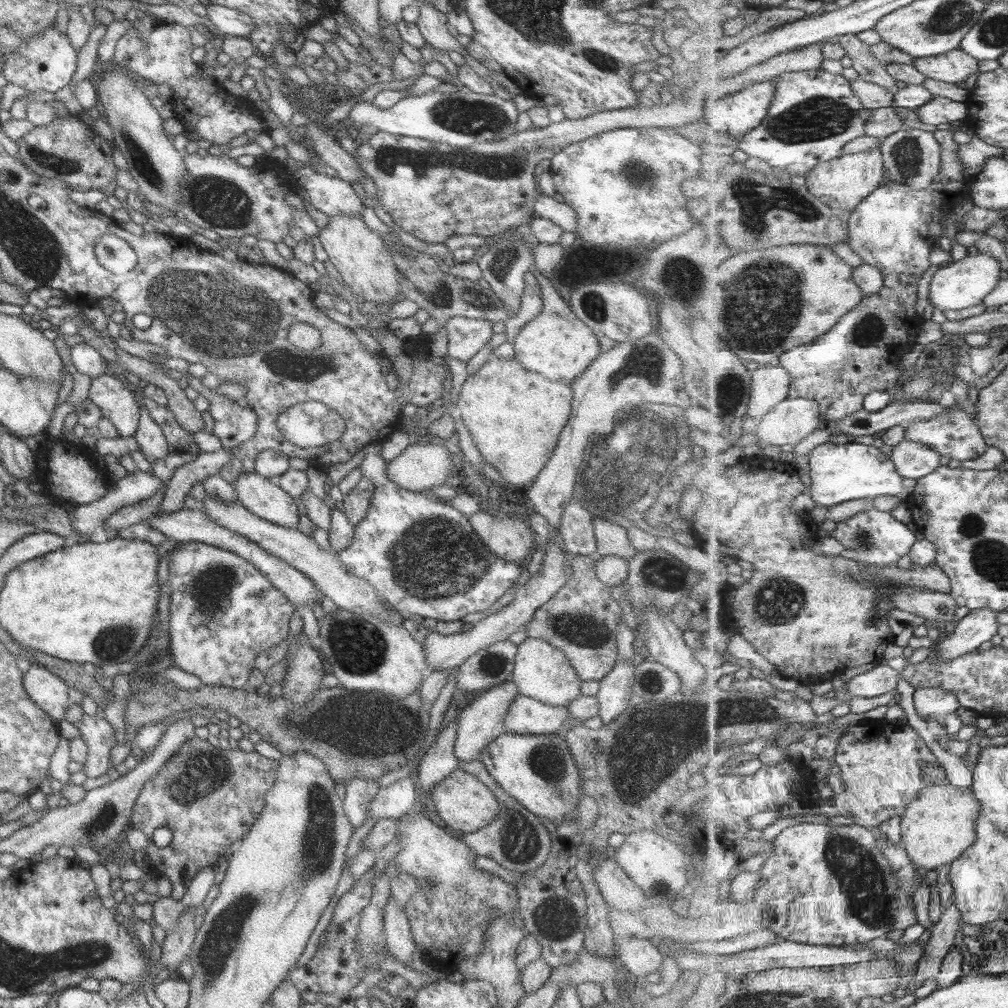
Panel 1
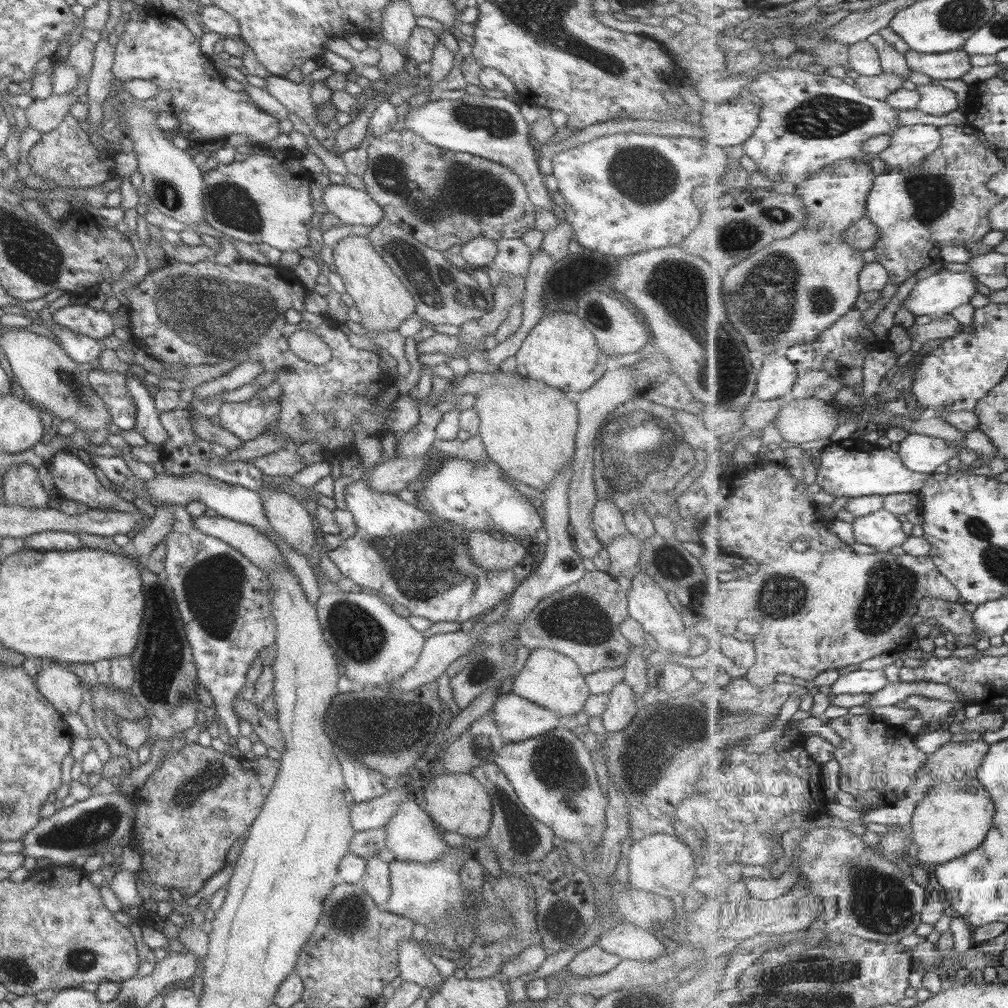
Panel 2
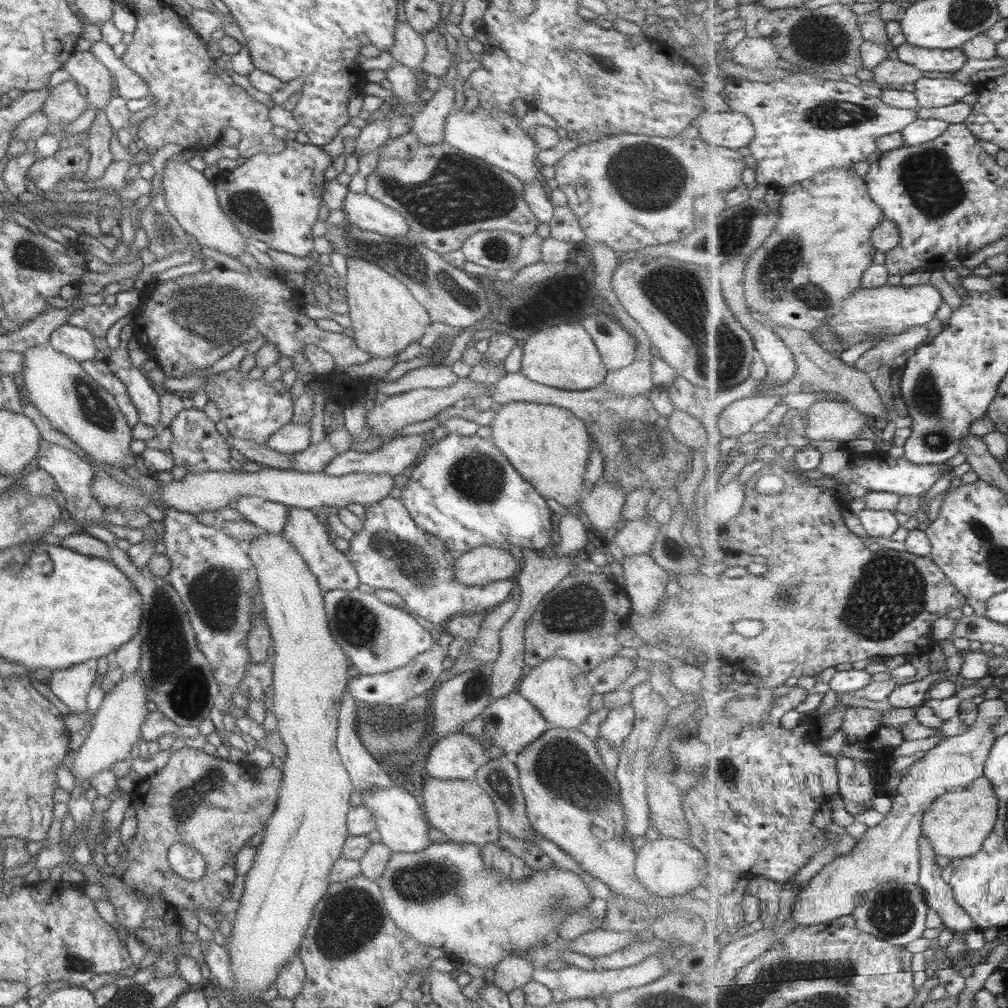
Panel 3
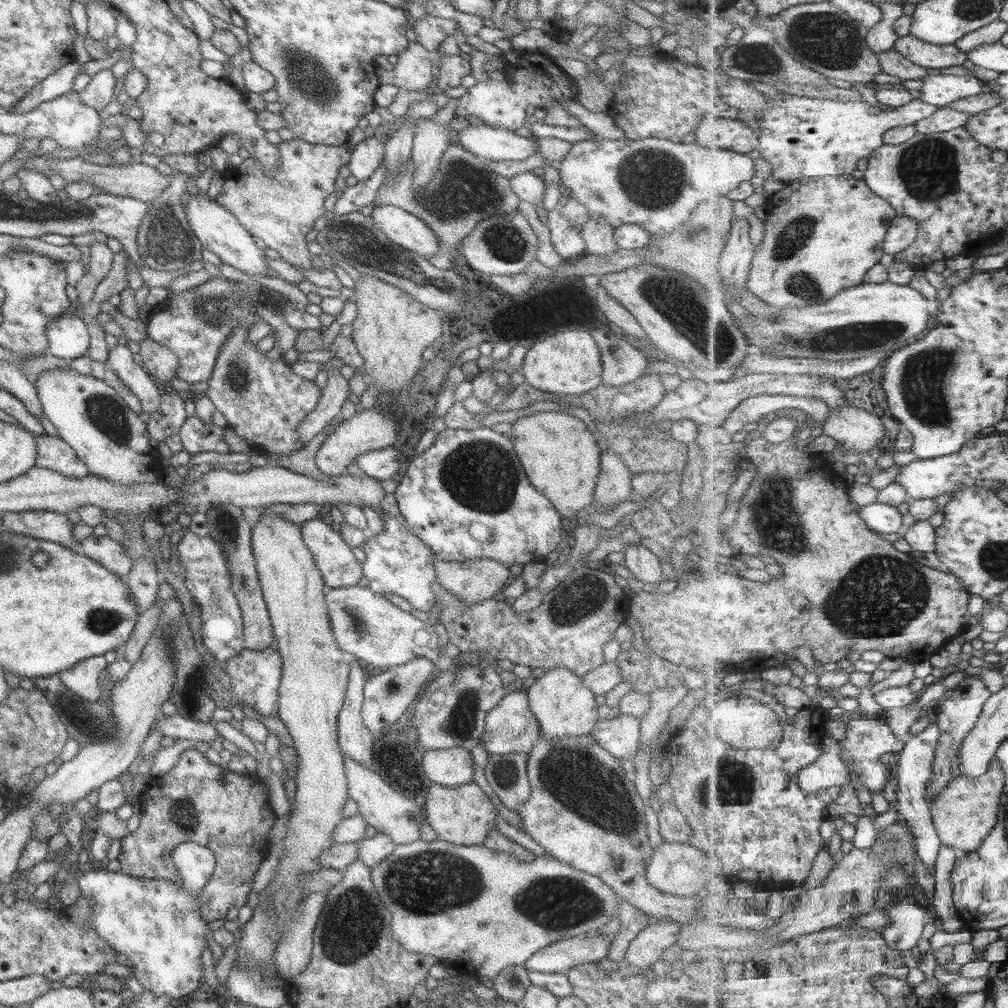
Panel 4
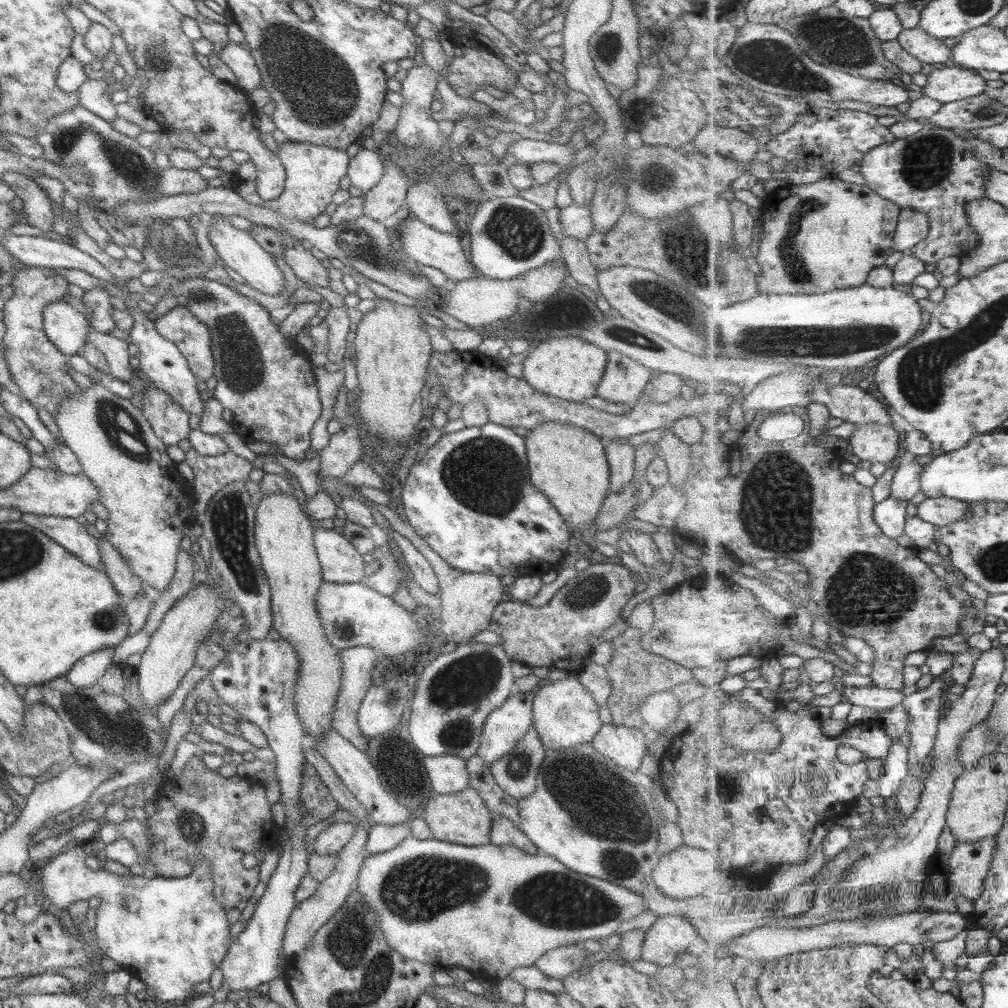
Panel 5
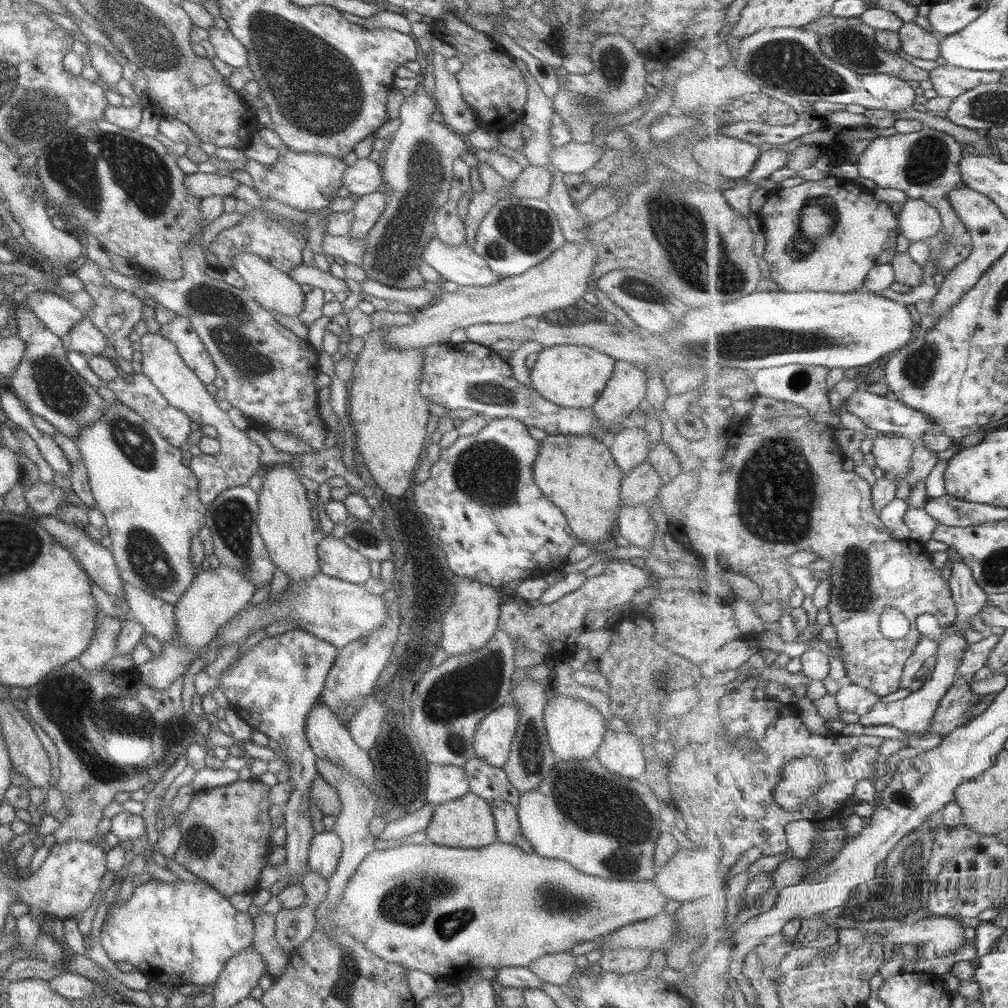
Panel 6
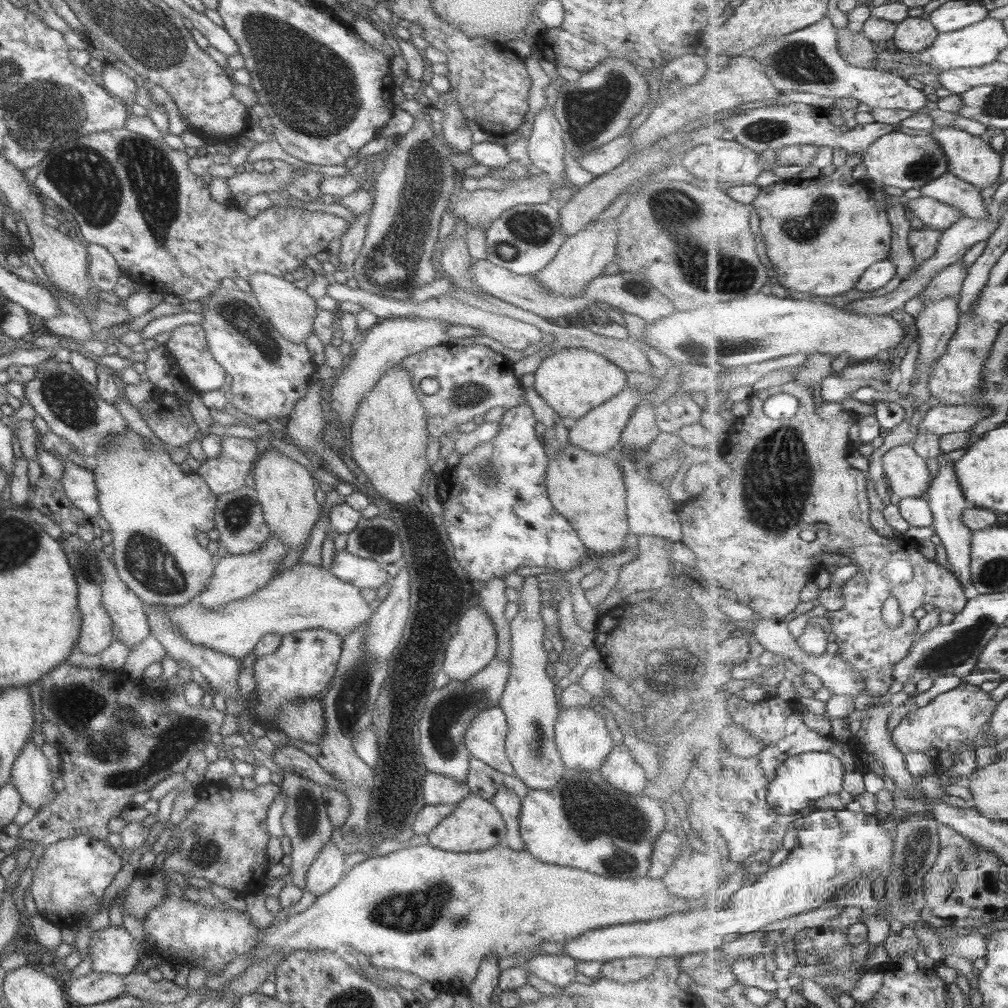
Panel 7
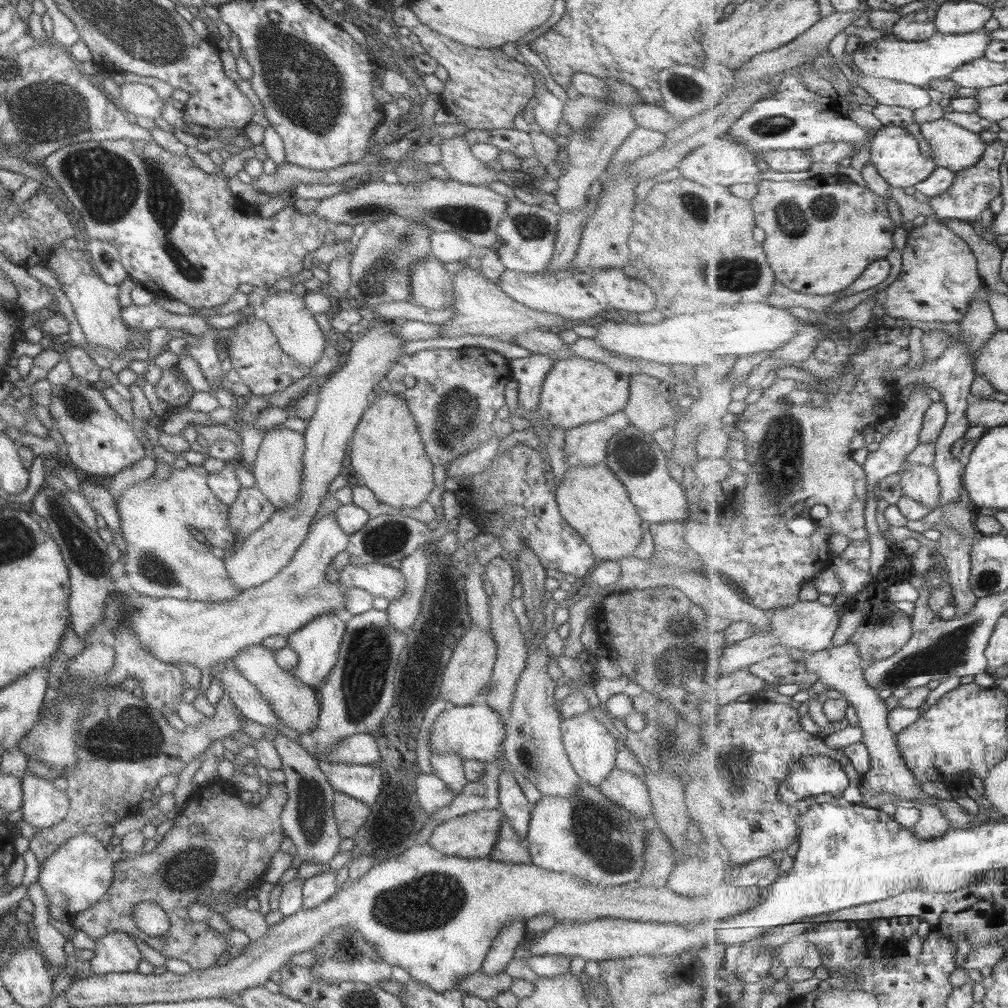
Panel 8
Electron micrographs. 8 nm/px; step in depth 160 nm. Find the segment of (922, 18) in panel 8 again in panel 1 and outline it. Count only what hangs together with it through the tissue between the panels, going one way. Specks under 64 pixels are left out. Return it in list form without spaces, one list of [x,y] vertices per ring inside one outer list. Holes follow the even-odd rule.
[[[960,48],[945,55],[915,58],[913,65],[925,76],[951,84],[971,84],[980,70],[980,61]]]

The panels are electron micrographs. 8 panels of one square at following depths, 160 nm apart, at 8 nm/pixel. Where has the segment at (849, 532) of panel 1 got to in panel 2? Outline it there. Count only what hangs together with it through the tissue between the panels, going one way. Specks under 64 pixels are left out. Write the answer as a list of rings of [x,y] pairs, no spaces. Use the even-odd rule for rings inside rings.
[[[885,509],[855,517],[852,526],[855,542],[868,544],[876,551],[888,551],[895,546],[902,546],[910,538],[903,532],[897,515]]]

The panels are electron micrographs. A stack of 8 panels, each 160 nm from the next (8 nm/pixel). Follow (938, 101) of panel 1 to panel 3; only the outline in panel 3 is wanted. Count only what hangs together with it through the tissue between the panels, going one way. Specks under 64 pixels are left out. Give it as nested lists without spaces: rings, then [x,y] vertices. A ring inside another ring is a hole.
[[[927,75],[917,81],[914,93],[920,107],[933,108],[949,106],[975,92],[975,84],[965,84],[960,78],[944,75]]]

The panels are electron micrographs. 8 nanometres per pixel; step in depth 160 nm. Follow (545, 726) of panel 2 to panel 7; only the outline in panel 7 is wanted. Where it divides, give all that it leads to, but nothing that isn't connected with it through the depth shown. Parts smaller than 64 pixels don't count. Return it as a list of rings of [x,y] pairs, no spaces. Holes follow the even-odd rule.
[[[498,706],[478,712],[463,732],[463,745],[470,758],[479,760],[489,768],[513,775],[504,752],[504,740],[507,734],[506,720]]]

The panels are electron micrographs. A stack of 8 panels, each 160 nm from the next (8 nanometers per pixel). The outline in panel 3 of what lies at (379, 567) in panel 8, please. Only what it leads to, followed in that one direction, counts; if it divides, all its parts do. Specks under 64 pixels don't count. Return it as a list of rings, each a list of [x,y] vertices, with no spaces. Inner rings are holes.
[[[287,507],[288,517],[281,530],[281,534],[293,545],[295,552],[305,561],[307,568],[317,579],[318,587],[323,591],[350,591],[357,588],[358,576],[353,565],[345,554],[339,552],[335,545],[329,540],[321,517],[317,517],[300,508]]]

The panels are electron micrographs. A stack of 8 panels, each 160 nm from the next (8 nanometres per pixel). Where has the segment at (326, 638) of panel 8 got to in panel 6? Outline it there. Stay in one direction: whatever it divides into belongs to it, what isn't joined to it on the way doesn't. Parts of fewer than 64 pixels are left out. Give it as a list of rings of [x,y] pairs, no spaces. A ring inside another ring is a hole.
[[[299,629],[288,630],[273,638],[263,637],[257,641],[239,661],[235,667],[229,667],[227,672],[222,673],[217,680],[217,685],[228,700],[229,707],[251,727],[252,731],[263,734],[267,739],[271,739],[278,744],[281,761],[285,770],[288,771],[287,784],[291,786],[291,792],[287,797],[287,803],[283,808],[283,828],[286,830],[285,862],[279,869],[280,878],[289,876],[291,880],[302,876],[307,871],[307,853],[310,845],[313,829],[311,827],[310,814],[308,813],[308,790],[313,778],[316,776],[316,757],[313,755],[305,732],[303,731],[305,717],[308,712],[317,705],[321,689],[323,688],[327,673],[336,657],[337,649],[324,640],[319,640],[316,636],[310,635]]]

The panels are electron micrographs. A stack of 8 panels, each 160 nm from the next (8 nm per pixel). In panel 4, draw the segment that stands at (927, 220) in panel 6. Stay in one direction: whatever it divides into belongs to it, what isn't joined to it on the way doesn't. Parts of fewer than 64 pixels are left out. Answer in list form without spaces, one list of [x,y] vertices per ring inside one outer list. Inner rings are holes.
[[[898,215],[889,227],[884,242],[884,251],[894,256],[904,252],[915,244],[918,234],[920,234],[920,224],[917,219]]]

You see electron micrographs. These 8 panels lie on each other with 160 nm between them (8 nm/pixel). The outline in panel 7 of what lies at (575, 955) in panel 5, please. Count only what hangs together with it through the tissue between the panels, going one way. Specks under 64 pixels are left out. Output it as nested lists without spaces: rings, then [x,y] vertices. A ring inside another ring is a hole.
[[[561,954],[531,956],[523,965],[530,972],[553,986],[563,988],[579,978],[575,971],[576,961]]]

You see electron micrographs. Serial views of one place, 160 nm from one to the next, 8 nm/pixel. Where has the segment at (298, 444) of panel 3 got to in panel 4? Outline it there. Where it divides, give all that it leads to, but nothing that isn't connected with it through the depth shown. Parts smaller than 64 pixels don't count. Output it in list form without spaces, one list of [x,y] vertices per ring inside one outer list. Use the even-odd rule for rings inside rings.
[[[329,367],[326,371],[326,383],[320,390],[315,409],[309,412],[296,428],[298,439],[303,444],[326,428],[330,420],[339,416],[340,409],[349,394],[347,380],[339,374],[339,368]]]

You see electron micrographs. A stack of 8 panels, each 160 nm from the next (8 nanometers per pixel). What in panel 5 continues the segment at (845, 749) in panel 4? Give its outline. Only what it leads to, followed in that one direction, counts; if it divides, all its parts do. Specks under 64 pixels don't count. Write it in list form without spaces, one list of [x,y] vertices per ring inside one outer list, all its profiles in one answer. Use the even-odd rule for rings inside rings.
[[[737,683],[726,685],[711,692],[712,704],[725,705],[734,700],[744,700],[753,708],[758,708],[767,718],[779,726],[783,742],[773,752],[743,752],[731,748],[725,739],[716,733],[707,732],[696,716],[690,716],[685,723],[684,731],[671,739],[667,746],[667,754],[659,758],[659,782],[665,794],[677,807],[675,826],[681,826],[681,838],[685,846],[701,848],[703,852],[718,852],[723,861],[724,880],[732,875],[748,877],[757,875],[757,866],[765,870],[767,864],[781,866],[783,864],[807,864],[805,856],[809,852],[809,844],[813,838],[813,828],[817,824],[833,823],[847,816],[853,809],[855,799],[864,795],[864,787],[869,779],[867,762],[869,759],[884,760],[889,756],[893,738],[885,732],[879,723],[851,725],[839,737],[830,738],[821,732],[822,721],[813,717],[808,711],[787,710],[785,704],[778,700],[762,698],[758,690],[742,687]],[[839,746],[852,747],[863,755],[863,760],[847,766],[837,758]],[[813,775],[821,775],[827,783],[823,792],[815,792],[809,787]]]

